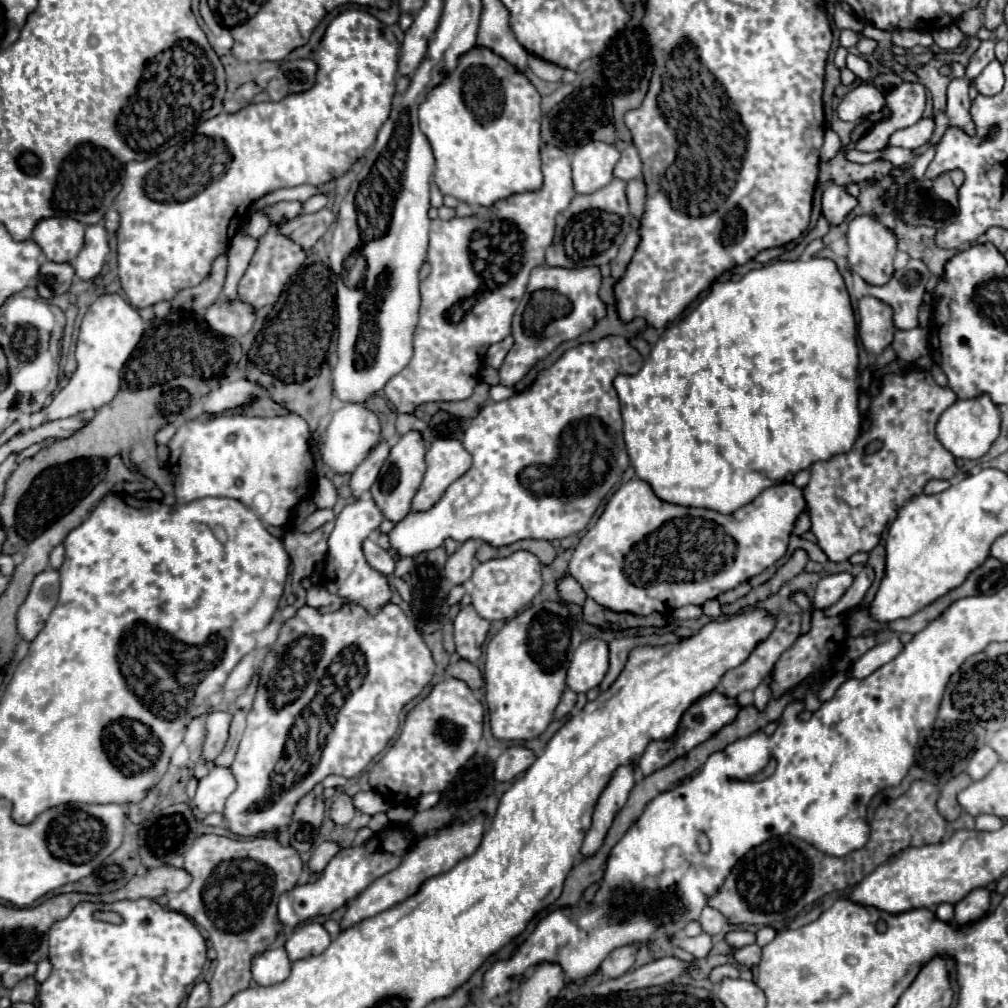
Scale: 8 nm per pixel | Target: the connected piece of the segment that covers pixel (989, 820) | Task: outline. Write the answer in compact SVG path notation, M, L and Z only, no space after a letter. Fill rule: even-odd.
M978 815L978 819L976 819L978 831L998 831L998 827L1002 827L1002 825L1004 825L1004 821L994 815Z

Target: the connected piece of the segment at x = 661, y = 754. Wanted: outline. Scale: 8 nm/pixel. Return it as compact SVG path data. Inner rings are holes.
M714 689L714 691L706 693L704 697L700 697L698 701L694 701L688 707L688 711L680 719L680 725L678 725L676 733L670 739L648 743L646 751L638 759L638 767L644 771L644 775L652 775L654 771L660 771L662 767L668 767L674 759L678 759L682 755L688 755L694 747L698 747L698 743L704 743L706 739L710 739L710 735L716 735L722 727L730 725L738 717L738 711L740 711L738 701L734 697L724 695L720 689Z

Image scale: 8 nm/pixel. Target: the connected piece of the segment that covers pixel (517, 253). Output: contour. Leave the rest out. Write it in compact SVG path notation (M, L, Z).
M554 145L542 147L542 173L544 185L540 191L518 193L508 199L496 201L490 207L478 207L476 215L464 219L434 219L430 227L430 247L428 247L428 263L430 275L420 281L420 321L414 331L414 357L404 371L394 375L384 393L398 409L398 413L412 413L416 405L430 401L460 401L472 395L472 389L478 383L478 377L466 377L466 373L476 373L466 369L466 349L474 349L474 353L482 359L490 345L500 343L508 335L512 335L512 317L526 295L528 277L534 267L542 267L546 249L554 239L554 223L558 213L562 213L570 199L576 195L570 177L570 159L564 151Z

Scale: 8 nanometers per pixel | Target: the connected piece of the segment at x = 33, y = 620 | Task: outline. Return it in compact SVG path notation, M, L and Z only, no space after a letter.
M46 569L34 577L30 593L16 615L18 639L30 643L40 633L50 611L58 603L58 593L58 571Z

